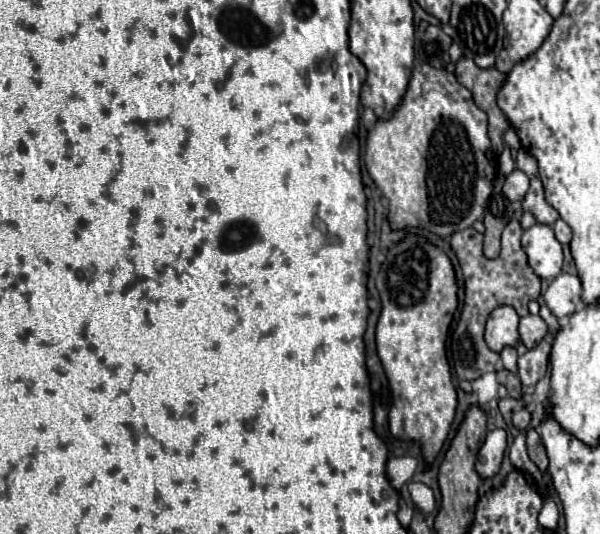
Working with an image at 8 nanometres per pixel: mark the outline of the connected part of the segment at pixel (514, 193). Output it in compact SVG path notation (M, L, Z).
M513 170L511 174L505 176L503 194L505 194L511 202L525 198L525 190L529 190L529 178L527 178L521 170Z

